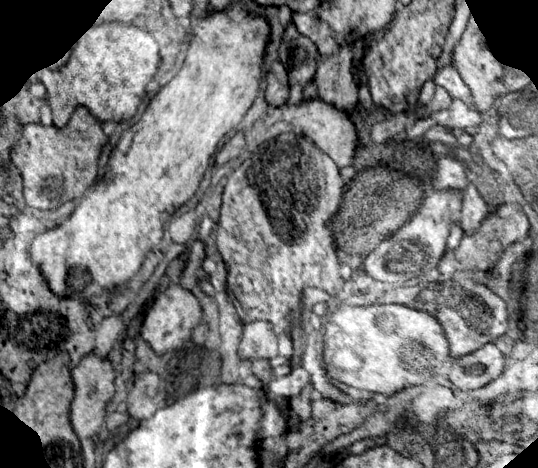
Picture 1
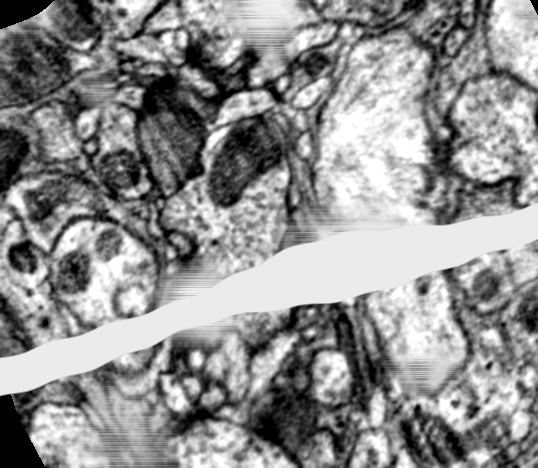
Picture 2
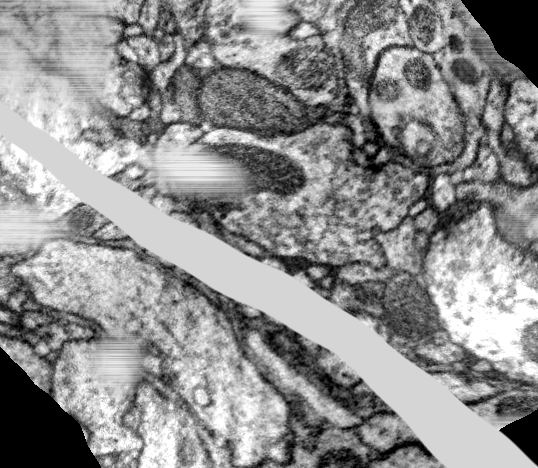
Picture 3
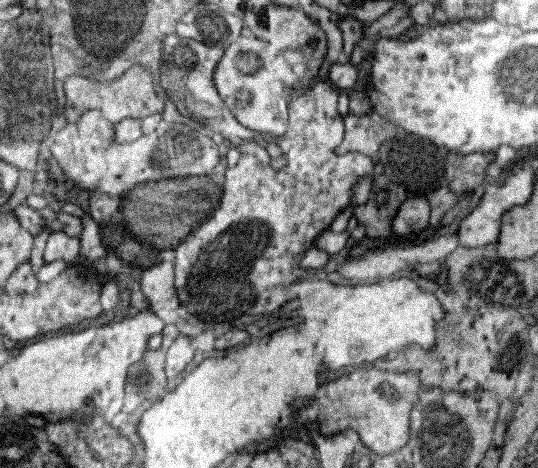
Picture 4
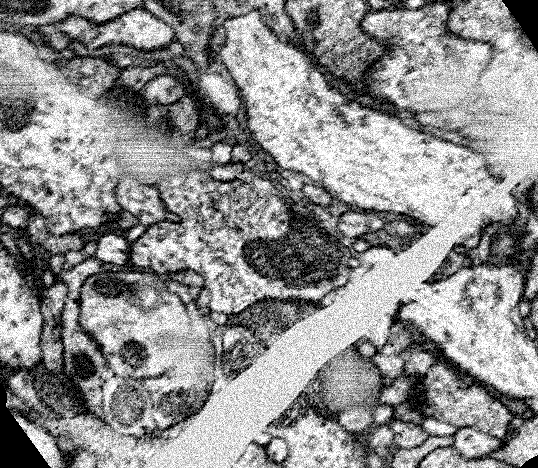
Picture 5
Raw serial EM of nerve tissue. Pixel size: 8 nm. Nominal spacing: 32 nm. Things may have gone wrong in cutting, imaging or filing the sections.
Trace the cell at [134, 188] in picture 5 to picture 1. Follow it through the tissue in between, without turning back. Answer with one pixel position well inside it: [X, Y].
[258, 338]

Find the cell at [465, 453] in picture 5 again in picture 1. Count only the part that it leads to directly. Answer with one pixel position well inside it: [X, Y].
[448, 78]

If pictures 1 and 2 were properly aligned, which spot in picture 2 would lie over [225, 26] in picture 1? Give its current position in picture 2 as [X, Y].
[399, 58]

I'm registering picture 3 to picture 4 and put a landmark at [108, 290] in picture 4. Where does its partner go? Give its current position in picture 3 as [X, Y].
[144, 108]

